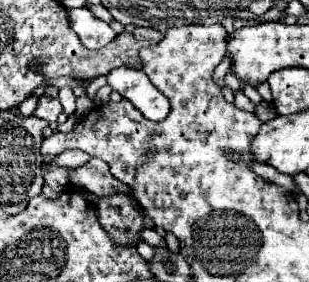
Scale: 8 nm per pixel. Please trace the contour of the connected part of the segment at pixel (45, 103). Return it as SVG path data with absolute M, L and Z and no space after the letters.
M42 96L38 102L38 108L34 110L34 116L46 120L46 122L56 122L56 118L62 114L62 104L58 98Z

